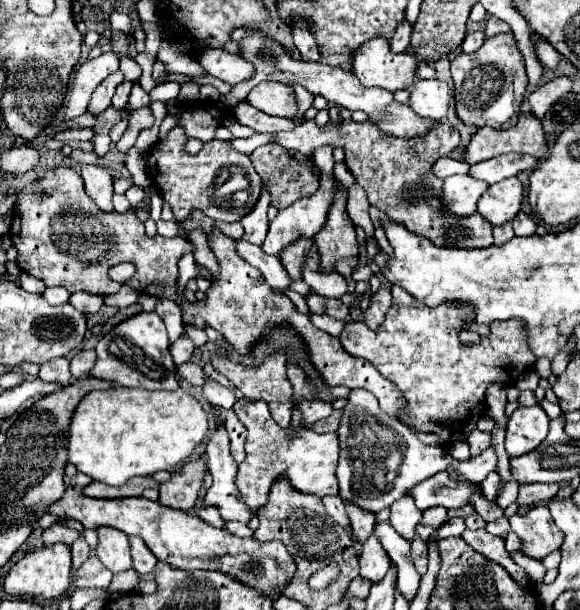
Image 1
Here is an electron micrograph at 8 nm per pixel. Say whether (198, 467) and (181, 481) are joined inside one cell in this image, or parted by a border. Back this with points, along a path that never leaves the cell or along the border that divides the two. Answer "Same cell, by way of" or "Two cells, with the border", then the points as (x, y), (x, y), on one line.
Same cell, by way of (189, 475)

